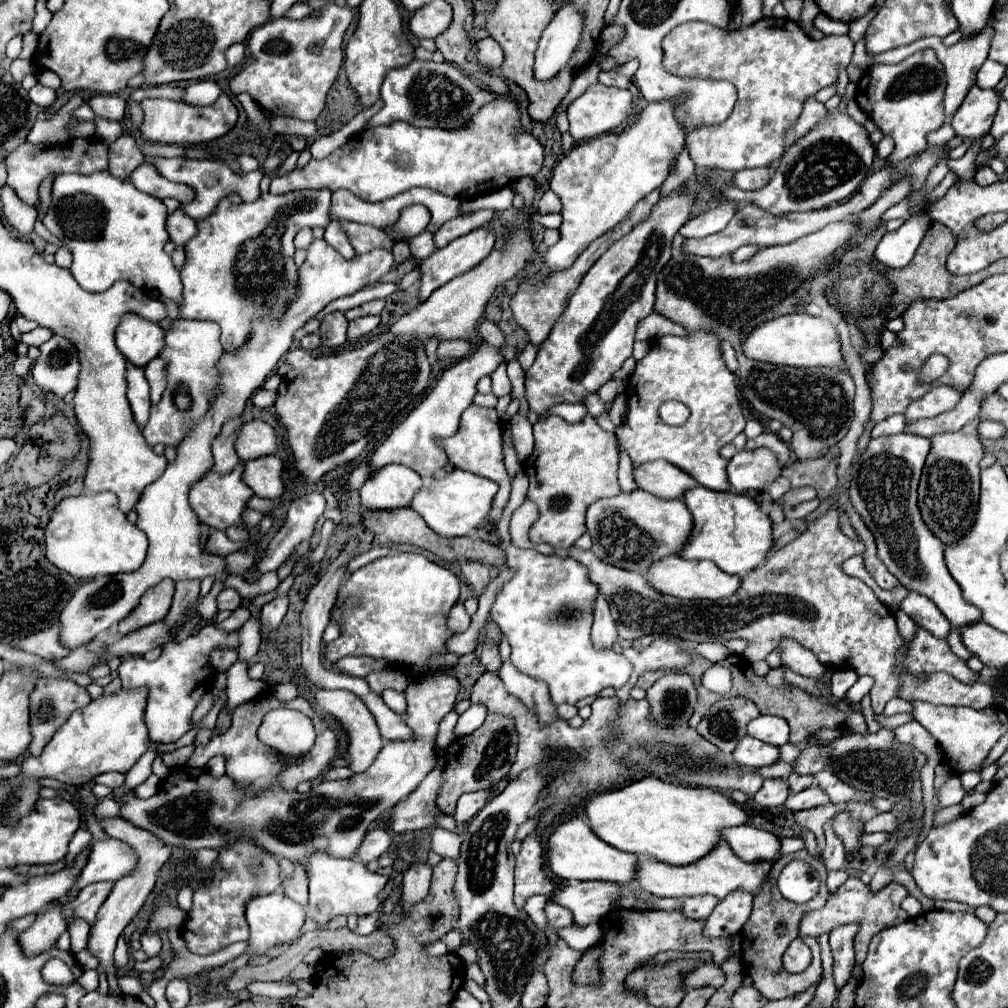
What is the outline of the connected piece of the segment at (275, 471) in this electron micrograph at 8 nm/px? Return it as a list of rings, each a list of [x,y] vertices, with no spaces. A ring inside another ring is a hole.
[[[274,454],[260,456],[244,462],[242,480],[254,490],[260,498],[278,498],[284,492],[282,484],[282,460]]]

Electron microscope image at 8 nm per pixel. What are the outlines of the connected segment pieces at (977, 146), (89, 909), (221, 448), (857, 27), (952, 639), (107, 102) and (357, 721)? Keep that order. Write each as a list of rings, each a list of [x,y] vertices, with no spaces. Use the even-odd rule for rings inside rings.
[[[983,137],[975,140],[976,142],[969,148],[968,152],[960,159],[948,159],[949,168],[959,175],[958,182],[962,180],[973,180],[974,162],[981,152],[981,143]]]
[[[94,882],[94,884],[88,884],[86,888],[82,888],[80,894],[76,896],[76,900],[72,904],[66,904],[66,908],[64,908],[66,922],[70,922],[72,916],[80,916],[88,922],[94,922],[100,906],[108,898],[112,886],[114,886],[114,882]]]
[[[242,418],[230,420],[224,424],[220,436],[212,444],[212,454],[214,454],[214,472],[218,474],[228,474],[234,470],[234,466],[240,462],[240,458],[234,452],[234,440],[238,434],[238,428],[242,424]]]
[[[874,6],[864,18],[858,18],[858,20],[850,22],[850,32],[848,32],[848,36],[852,38],[852,42],[858,42],[860,38],[864,38],[864,32],[866,32],[868,24],[872,22],[872,18],[876,16],[876,12],[878,12],[878,6]]]
[[[956,630],[950,632],[950,636],[948,636],[948,644],[950,644],[950,648],[952,648],[952,652],[954,652],[956,656],[960,656],[960,658],[970,658],[970,656],[972,656],[972,654],[964,648],[964,644],[962,644],[962,640],[960,640],[960,636],[958,636]]]
[[[98,94],[88,100],[96,116],[106,118],[106,120],[122,120],[126,114],[126,102],[120,96],[110,96],[110,94]]]
[[[318,690],[316,692],[316,704],[338,718],[338,722],[348,730],[348,738],[350,738],[350,746],[348,746],[348,752],[346,756],[350,758],[350,768],[354,772],[364,772],[372,762],[374,758],[378,756],[380,748],[384,746],[384,740],[380,736],[380,730],[376,726],[376,720],[374,716],[370,714],[370,710],[366,708],[366,704],[352,692],[348,690]]]

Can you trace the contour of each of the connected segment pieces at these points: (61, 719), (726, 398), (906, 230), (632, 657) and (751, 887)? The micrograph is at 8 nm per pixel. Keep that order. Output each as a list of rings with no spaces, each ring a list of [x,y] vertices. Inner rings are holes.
[[[42,678],[36,684],[36,690],[30,694],[30,728],[32,728],[32,744],[30,744],[30,754],[40,756],[46,744],[52,740],[54,732],[68,720],[72,710],[82,708],[90,702],[90,694],[86,688],[80,688],[78,684],[70,680],[54,680],[54,678]]]
[[[694,330],[686,338],[658,338],[652,342],[650,352],[638,360],[628,386],[626,424],[618,426],[616,434],[632,462],[644,464],[664,458],[688,472],[704,488],[728,492],[732,488],[726,472],[728,460],[720,456],[720,448],[744,430],[746,420],[738,400],[736,376],[722,358],[718,336],[714,332]],[[666,400],[680,400],[690,408],[690,418],[684,426],[668,426],[660,420],[658,408]]]
[[[922,212],[922,216],[910,216],[898,230],[884,234],[884,238],[880,240],[874,252],[876,260],[884,262],[890,268],[906,266],[912,260],[930,224],[932,218],[928,216],[928,212]]]
[[[656,640],[642,652],[634,648],[624,648],[622,654],[630,660],[634,670],[632,670],[630,680],[622,688],[616,690],[616,696],[620,696],[620,700],[630,698],[630,688],[636,684],[642,672],[660,670],[660,668],[684,668],[690,662],[690,654],[680,650],[674,640]]]
[[[722,840],[704,858],[692,864],[684,864],[684,866],[672,866],[672,864],[650,860],[650,858],[640,858],[632,882],[656,898],[688,898],[688,896],[698,896],[698,894],[712,894],[722,900],[728,892],[736,888],[744,888],[746,892],[754,894],[756,888],[760,888],[760,884],[764,882],[770,868],[772,868],[772,862],[768,860],[762,860],[762,862],[740,860],[730,850],[730,846]]]

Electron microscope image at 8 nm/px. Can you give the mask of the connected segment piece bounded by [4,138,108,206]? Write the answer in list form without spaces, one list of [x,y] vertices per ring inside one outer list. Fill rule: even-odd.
[[[74,138],[74,142],[70,142],[66,146],[54,146],[54,148],[34,148],[32,144],[24,142],[4,158],[4,164],[8,168],[6,184],[18,194],[18,198],[24,204],[36,206],[38,198],[40,198],[38,196],[40,184],[50,174],[54,174],[54,176],[64,174],[64,172],[94,174],[94,172],[108,170],[108,146],[94,138]]]

